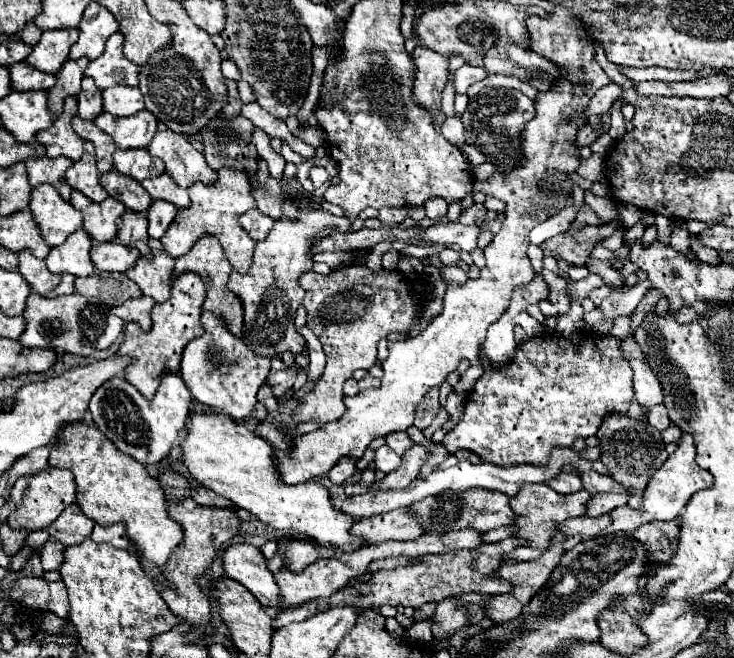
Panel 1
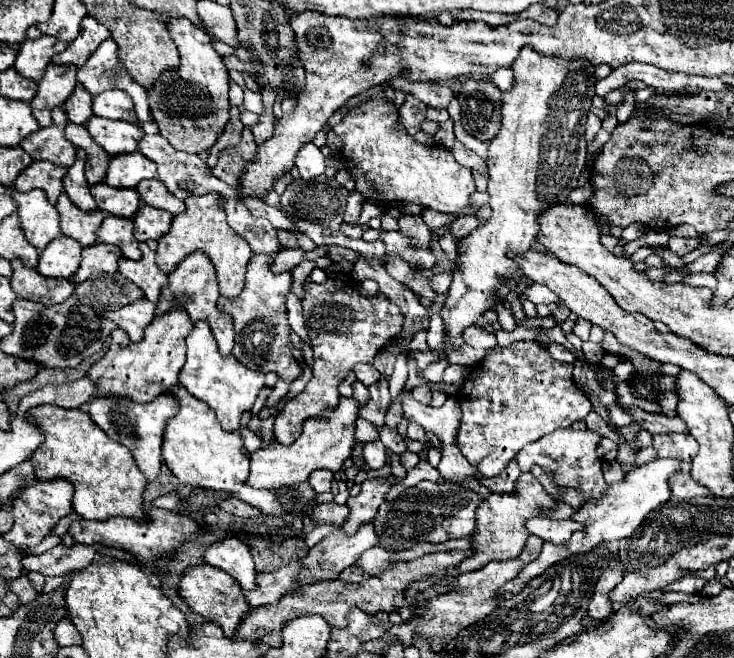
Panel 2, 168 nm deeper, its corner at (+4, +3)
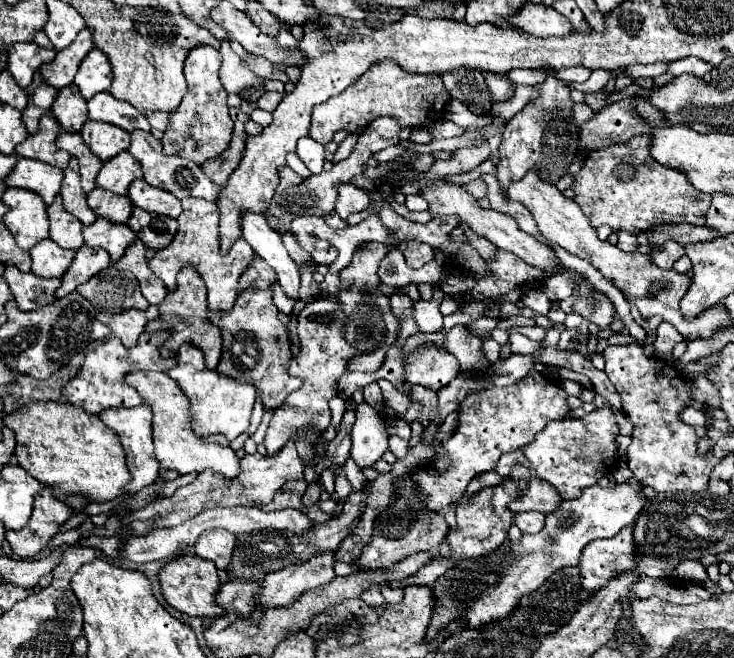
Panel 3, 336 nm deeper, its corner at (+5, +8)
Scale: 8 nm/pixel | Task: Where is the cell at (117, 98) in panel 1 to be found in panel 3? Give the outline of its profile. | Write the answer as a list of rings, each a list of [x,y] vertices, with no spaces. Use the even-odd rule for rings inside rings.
[[[107,91],[97,93],[87,105],[89,105],[89,119],[93,121],[105,121],[117,125],[127,133],[133,133],[137,129],[151,131],[149,121],[133,105],[127,105],[125,101],[115,101],[115,97],[111,97],[111,93]]]

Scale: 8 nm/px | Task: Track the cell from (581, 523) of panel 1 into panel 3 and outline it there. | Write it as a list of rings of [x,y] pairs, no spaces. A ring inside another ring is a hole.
[[[527,511],[527,513],[515,515],[515,525],[523,533],[539,533],[539,529],[543,529],[543,521],[545,521],[545,515],[539,511]]]

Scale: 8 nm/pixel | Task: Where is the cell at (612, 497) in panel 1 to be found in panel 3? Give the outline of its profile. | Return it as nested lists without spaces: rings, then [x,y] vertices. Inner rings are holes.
[[[531,477],[529,479],[529,487],[527,491],[517,497],[515,501],[511,501],[507,505],[507,509],[511,513],[519,513],[519,511],[541,511],[541,513],[549,513],[551,509],[559,507],[559,493],[555,493],[555,487],[549,485],[547,481],[539,479],[539,477]]]

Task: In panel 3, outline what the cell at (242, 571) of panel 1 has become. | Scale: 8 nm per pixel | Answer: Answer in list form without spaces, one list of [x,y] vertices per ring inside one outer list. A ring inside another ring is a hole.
[[[213,529],[213,531],[203,533],[193,547],[201,559],[213,561],[217,569],[225,571],[231,561],[231,553],[235,549],[235,535],[223,529]]]

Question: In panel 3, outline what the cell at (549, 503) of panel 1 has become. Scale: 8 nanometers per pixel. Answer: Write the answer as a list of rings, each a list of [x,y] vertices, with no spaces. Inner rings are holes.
[[[505,479],[501,485],[497,487],[487,487],[487,489],[481,489],[477,491],[475,495],[471,497],[465,497],[457,509],[455,509],[455,517],[457,517],[457,529],[449,529],[447,531],[447,537],[445,541],[449,543],[451,551],[449,551],[449,557],[433,557],[431,561],[427,561],[415,575],[407,577],[407,579],[401,579],[401,581],[395,581],[395,583],[389,583],[391,587],[409,587],[409,585],[431,585],[441,571],[447,571],[453,563],[461,561],[461,559],[471,559],[471,557],[479,557],[481,553],[491,553],[493,549],[497,549],[505,539],[507,539],[507,531],[513,523],[513,513],[507,509],[507,503],[513,501],[515,497],[519,497],[519,487],[515,485],[515,481],[511,479]]]

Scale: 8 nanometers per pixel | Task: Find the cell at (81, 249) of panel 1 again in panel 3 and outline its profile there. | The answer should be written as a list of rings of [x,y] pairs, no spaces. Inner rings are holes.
[[[43,239],[31,249],[31,261],[33,261],[31,271],[37,277],[45,277],[45,279],[61,277],[69,269],[73,257],[75,251],[61,249],[59,245],[55,245],[55,241]]]

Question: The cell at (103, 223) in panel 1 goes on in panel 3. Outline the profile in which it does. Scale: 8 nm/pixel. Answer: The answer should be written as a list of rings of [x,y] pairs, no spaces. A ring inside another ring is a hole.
[[[59,195],[47,207],[47,215],[51,221],[49,239],[55,241],[63,249],[77,251],[83,245],[83,235],[81,235],[83,225],[79,225],[79,221],[75,221],[75,217],[63,209]]]

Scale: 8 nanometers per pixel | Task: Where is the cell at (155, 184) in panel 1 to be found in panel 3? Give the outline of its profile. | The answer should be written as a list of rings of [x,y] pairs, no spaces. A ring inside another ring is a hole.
[[[137,179],[129,185],[127,197],[131,199],[131,203],[135,207],[141,207],[149,213],[167,215],[173,219],[177,219],[181,215],[181,201],[175,195],[165,193],[161,189],[155,189],[155,187],[147,185],[143,179]]]

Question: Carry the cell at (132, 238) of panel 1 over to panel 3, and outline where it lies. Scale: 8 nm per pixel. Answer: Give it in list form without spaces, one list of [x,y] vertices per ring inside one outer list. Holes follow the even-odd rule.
[[[99,217],[93,225],[83,227],[83,239],[85,239],[85,245],[89,247],[105,249],[111,261],[115,263],[125,253],[127,245],[135,241],[135,233],[131,233],[131,229],[127,229],[125,225],[115,225]]]

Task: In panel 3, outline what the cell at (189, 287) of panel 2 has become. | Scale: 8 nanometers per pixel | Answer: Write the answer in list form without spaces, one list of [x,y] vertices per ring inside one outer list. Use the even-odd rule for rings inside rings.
[[[187,267],[179,271],[177,277],[177,291],[169,293],[163,303],[159,305],[159,319],[149,321],[145,327],[145,333],[153,333],[153,331],[167,331],[169,339],[161,345],[161,357],[173,357],[179,347],[183,343],[191,343],[195,347],[199,347],[205,355],[205,365],[207,369],[215,369],[221,357],[221,341],[219,341],[219,329],[215,329],[209,321],[207,321],[207,291],[203,285],[203,279],[199,279],[199,273],[195,273],[195,269]]]

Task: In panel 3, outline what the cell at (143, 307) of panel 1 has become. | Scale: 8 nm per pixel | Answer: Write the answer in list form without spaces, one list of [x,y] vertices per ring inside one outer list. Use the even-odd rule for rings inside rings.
[[[149,307],[149,309],[143,311],[143,313],[139,313],[137,309],[127,309],[127,313],[117,313],[117,315],[97,313],[97,319],[99,319],[101,323],[105,323],[105,325],[111,329],[111,333],[113,333],[127,349],[131,349],[131,347],[137,343],[137,339],[139,339],[139,335],[143,333],[145,325],[147,325],[149,321],[157,319],[157,317],[159,317],[157,307]]]

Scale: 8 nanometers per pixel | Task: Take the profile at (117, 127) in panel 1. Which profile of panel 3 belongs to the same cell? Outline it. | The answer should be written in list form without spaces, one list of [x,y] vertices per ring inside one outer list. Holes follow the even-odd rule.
[[[89,119],[81,129],[81,137],[101,161],[109,161],[129,145],[129,133],[123,133],[123,129],[115,129],[115,125],[107,125],[103,121]]]

